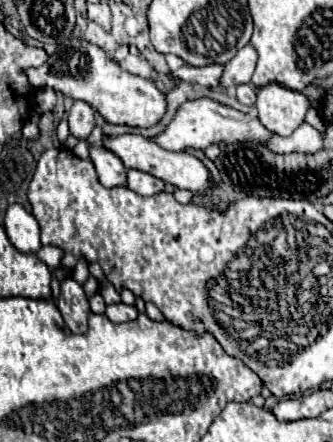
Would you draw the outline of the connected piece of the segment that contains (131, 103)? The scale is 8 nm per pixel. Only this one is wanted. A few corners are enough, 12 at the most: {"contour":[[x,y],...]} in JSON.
{"contour":[[70,39],[32,87],[90,103],[108,123],[152,127],[166,111],[154,83]]}

